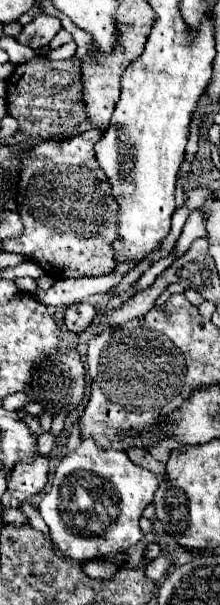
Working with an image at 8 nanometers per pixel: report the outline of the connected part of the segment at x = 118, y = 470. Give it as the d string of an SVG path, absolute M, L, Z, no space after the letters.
M84 438L76 450L58 462L50 494L46 494L40 502L40 514L50 528L50 538L66 556L82 562L104 558L114 550L136 546L142 540L142 528L138 520L142 516L142 510L152 502L156 486L160 486L164 478L166 474L154 474L146 468L136 466L122 450L100 450L92 438Z

